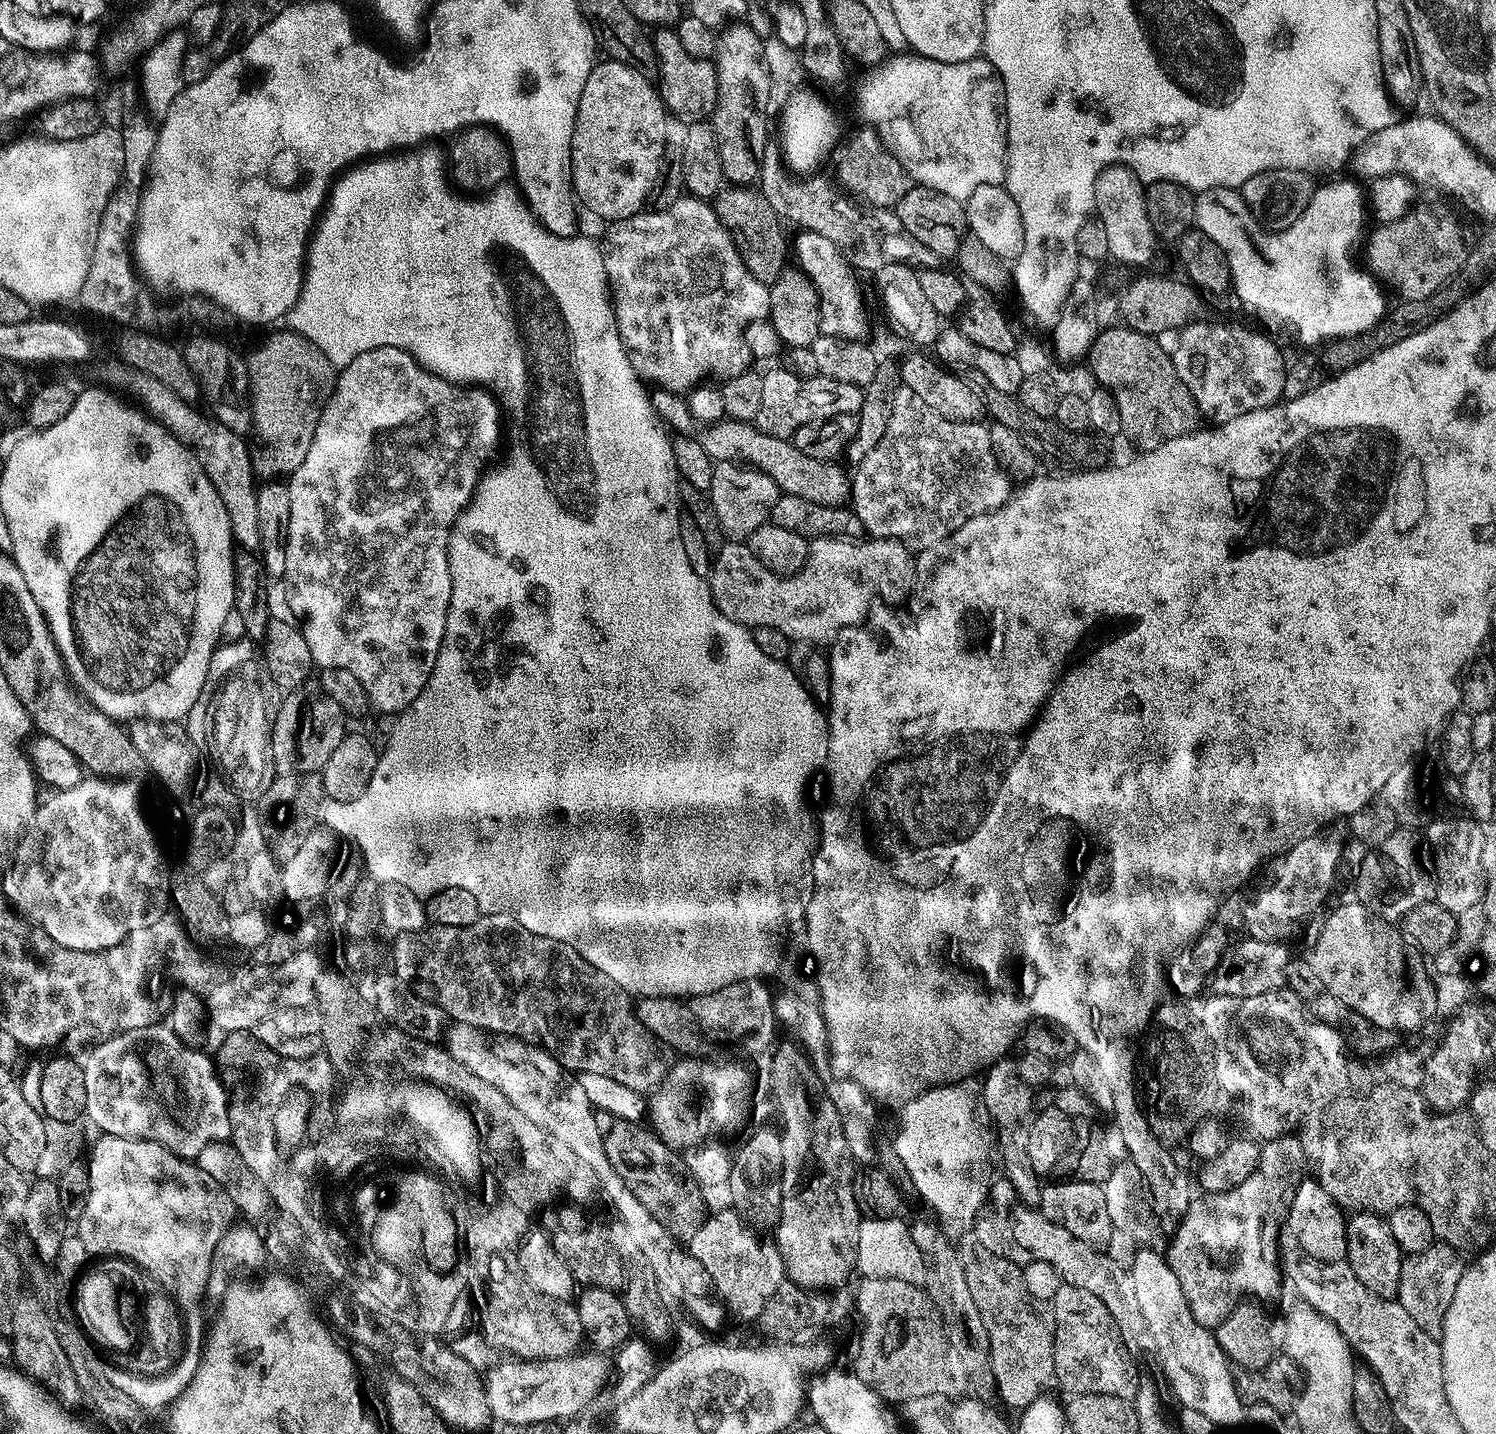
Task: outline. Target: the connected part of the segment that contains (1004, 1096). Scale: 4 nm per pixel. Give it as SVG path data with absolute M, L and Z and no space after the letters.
M1008 1058L1000 1059L983 1073L984 1085L980 1088L980 1094L978 1092L978 1100L981 1105L984 1103L985 1114L988 1115L989 1122L996 1127L995 1151L1000 1151L1004 1156L1012 1156L1004 1164L1003 1179L1011 1182L1017 1201L1021 1205L1024 1203L1025 1209L1032 1210L1040 1203L1042 1187L1041 1181L1024 1157L1028 1147L1028 1125L1030 1123L1028 1107L1031 1106L1032 1100L1028 1097L1027 1090L1024 1089L1023 1078L1016 1073L1015 1066L1009 1060Z

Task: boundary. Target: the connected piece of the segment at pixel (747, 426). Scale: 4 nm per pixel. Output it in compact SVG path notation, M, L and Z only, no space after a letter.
M723 419L707 429L708 434L702 438L706 454L714 462L735 460L749 468L758 468L762 474L770 477L785 496L806 498L806 502L818 502L818 506L847 505L850 500L850 476L844 473L839 463L830 460L809 458L802 454L791 439L771 436L761 431L753 423L743 420Z

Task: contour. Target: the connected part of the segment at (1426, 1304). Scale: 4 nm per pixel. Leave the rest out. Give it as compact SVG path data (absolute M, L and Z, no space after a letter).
M1433 1242L1421 1252L1409 1252L1401 1259L1396 1294L1402 1310L1406 1310L1426 1334L1439 1337L1443 1333L1446 1310L1450 1310L1450 1302L1454 1302L1454 1290L1458 1290L1458 1278L1462 1278L1465 1267L1466 1260L1461 1253L1439 1242Z

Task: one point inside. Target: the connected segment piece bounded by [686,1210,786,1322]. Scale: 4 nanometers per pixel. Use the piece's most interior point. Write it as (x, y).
(746, 1275)

